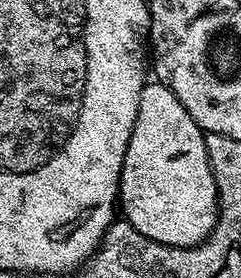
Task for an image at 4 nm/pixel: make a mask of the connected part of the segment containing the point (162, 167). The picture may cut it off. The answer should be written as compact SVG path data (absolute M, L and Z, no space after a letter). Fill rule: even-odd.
M146 82L139 97L139 113L121 170L119 211L143 237L172 247L195 247L217 224L217 186L205 148L206 132L183 109L170 87Z

